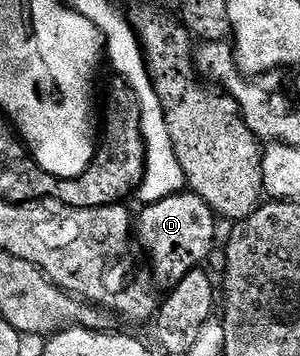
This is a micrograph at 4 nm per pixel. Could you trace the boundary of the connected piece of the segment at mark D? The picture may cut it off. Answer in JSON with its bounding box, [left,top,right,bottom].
[136,191,219,287]

